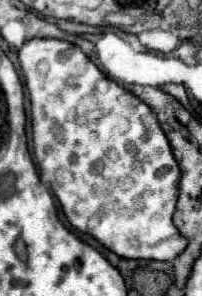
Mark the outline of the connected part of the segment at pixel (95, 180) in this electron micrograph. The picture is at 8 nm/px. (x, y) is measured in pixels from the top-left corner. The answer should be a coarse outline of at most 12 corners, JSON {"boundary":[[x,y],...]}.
{"boundary":[[80,47],[18,51],[40,177],[76,231],[172,261],[180,165]]}

